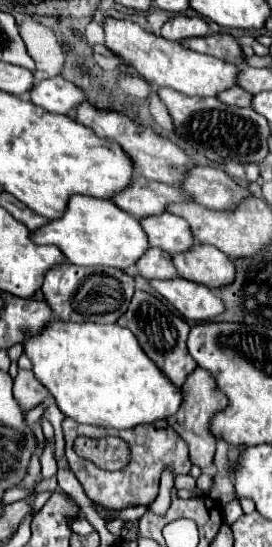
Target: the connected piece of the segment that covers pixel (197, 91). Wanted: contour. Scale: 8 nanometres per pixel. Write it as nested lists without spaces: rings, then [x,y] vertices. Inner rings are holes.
[[[108,18],[104,22],[104,32],[106,32],[106,46],[112,52],[116,52],[122,62],[130,64],[150,84],[170,86],[188,96],[218,96],[218,92],[236,86],[236,76],[240,72],[236,66],[216,60],[214,56],[208,54],[190,52],[182,48],[178,42],[168,42],[162,36],[142,30],[134,22]]]

